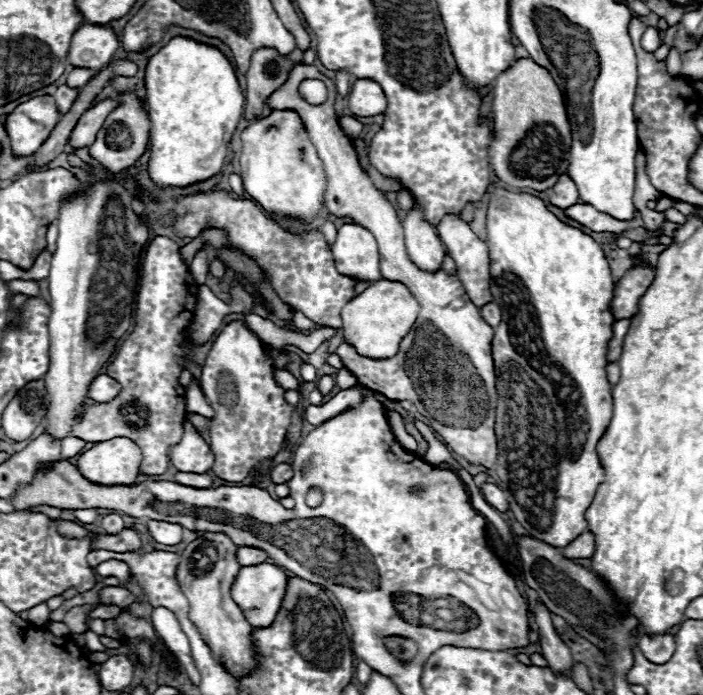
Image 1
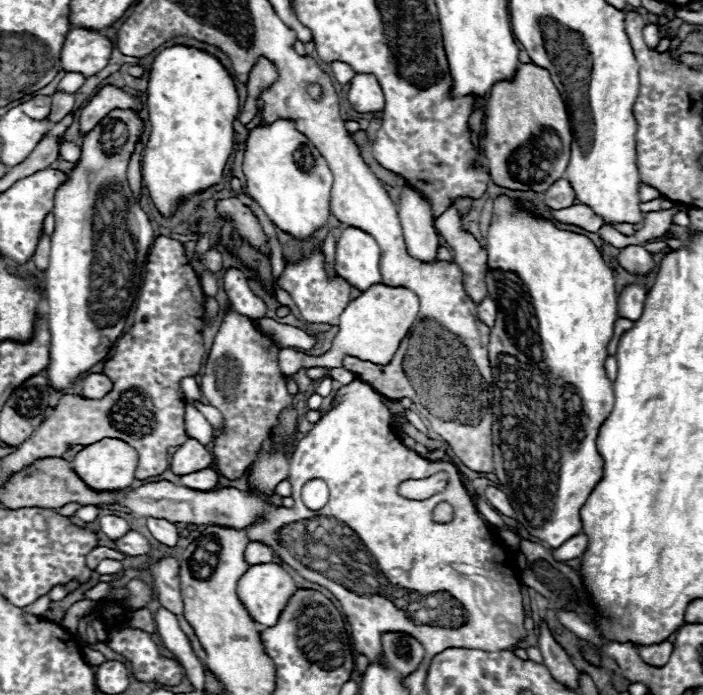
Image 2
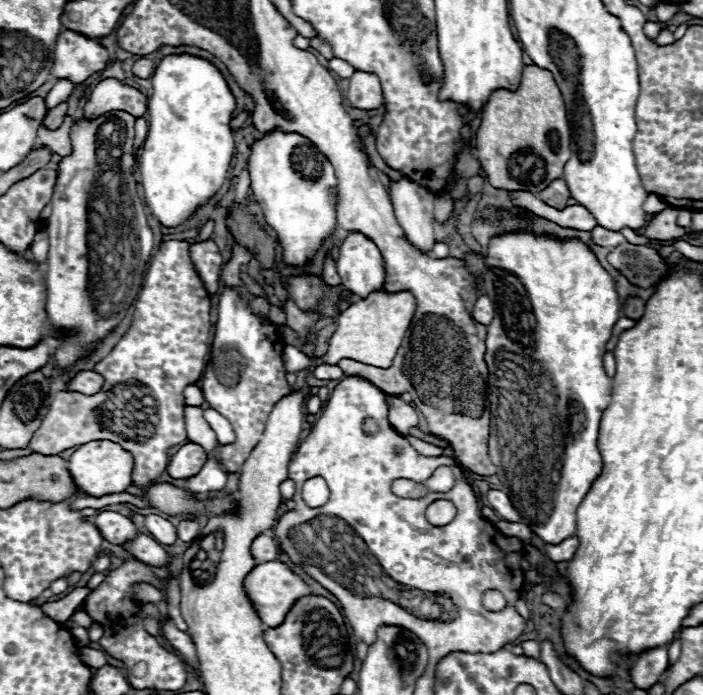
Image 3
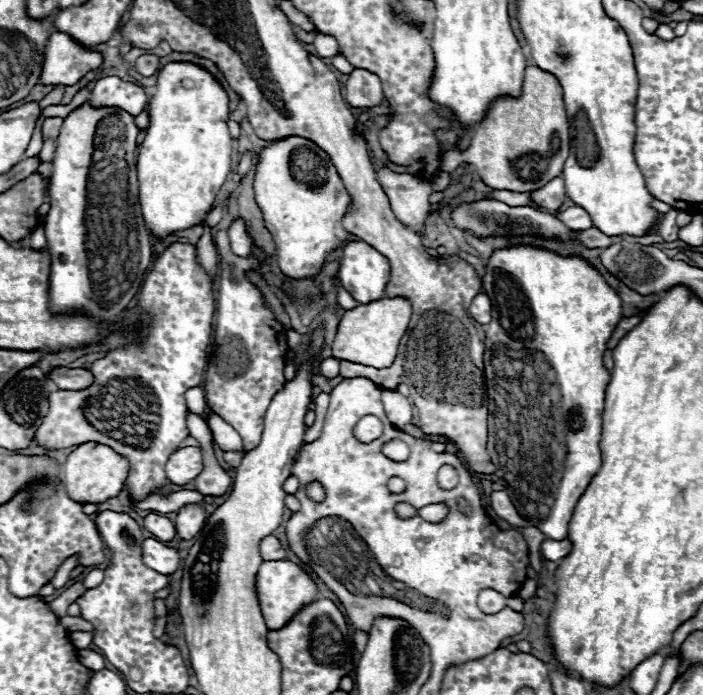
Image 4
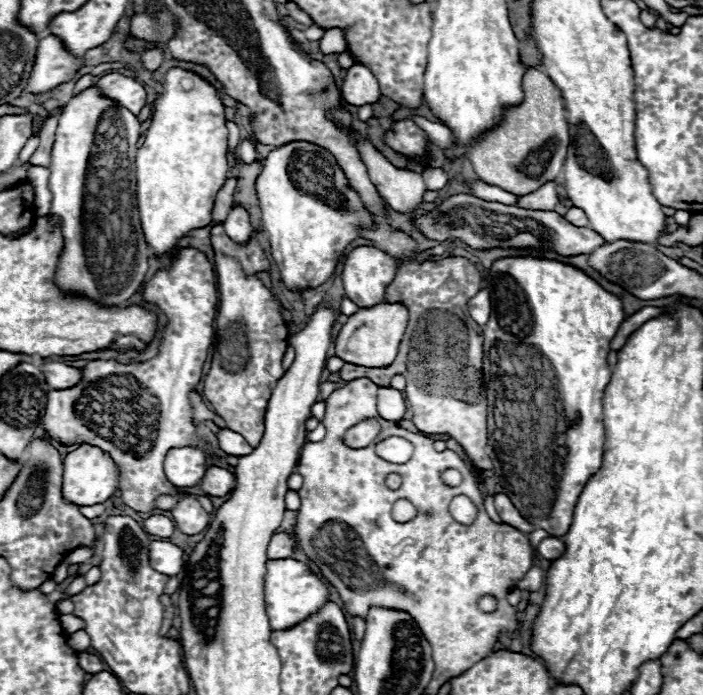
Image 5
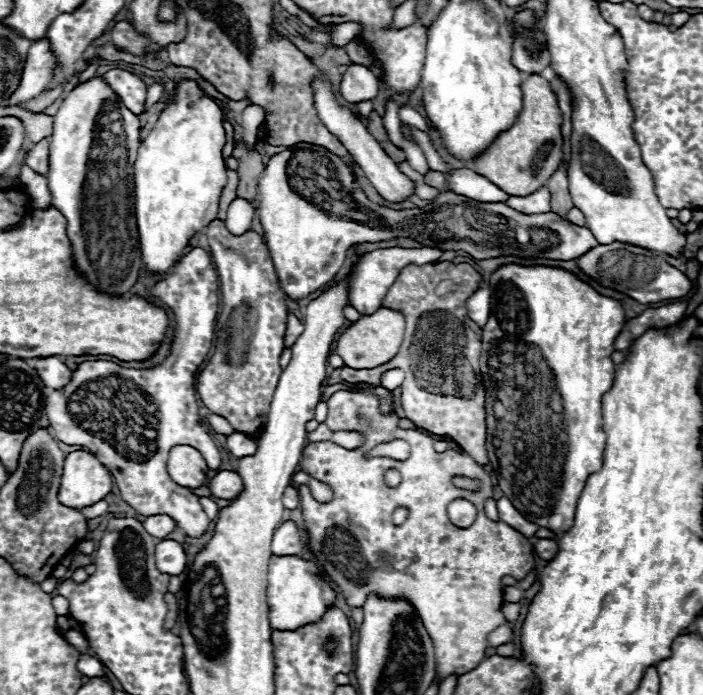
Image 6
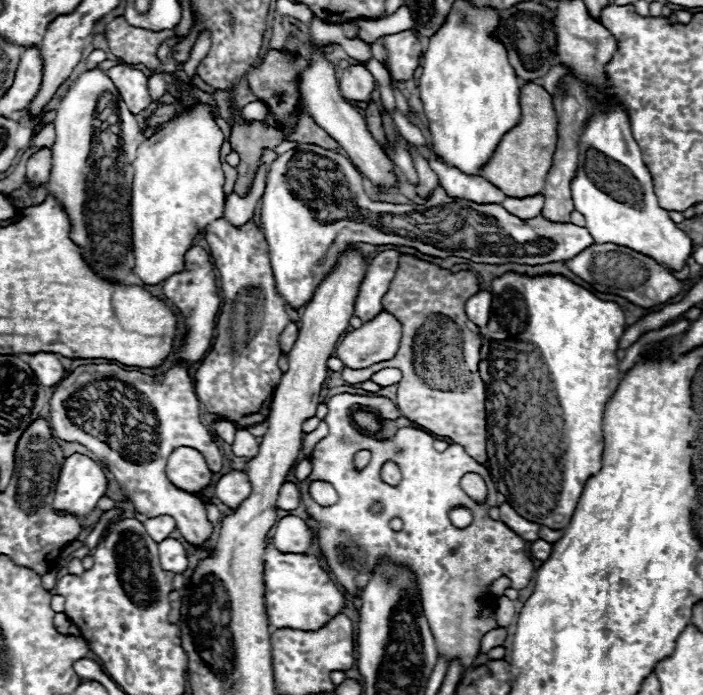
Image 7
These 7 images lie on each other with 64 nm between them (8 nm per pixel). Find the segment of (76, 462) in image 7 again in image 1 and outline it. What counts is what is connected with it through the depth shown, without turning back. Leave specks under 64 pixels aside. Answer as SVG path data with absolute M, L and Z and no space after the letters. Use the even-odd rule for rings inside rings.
M112 438L80 452L76 468L100 486L132 486L142 462L140 448L128 438Z

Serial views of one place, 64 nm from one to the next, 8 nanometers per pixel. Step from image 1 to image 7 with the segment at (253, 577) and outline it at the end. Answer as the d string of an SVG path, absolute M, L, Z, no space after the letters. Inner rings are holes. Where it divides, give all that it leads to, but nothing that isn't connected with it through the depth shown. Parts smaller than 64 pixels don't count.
M268 540L264 550L264 600L270 624L294 630L320 630L346 606L344 594L320 566L316 554L280 552L272 540Z

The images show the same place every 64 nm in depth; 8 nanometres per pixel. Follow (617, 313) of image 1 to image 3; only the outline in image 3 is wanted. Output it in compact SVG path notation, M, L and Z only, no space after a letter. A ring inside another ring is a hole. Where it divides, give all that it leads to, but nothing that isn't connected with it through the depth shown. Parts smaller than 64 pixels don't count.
M640 298L626 300L626 304L622 306L622 314L628 316L628 318L632 318L632 320L642 318L642 314L644 314L644 302Z

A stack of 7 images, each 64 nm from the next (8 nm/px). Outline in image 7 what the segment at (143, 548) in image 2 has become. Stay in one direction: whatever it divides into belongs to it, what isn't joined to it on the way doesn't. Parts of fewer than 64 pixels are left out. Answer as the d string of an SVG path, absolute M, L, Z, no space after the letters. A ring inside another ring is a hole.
M174 538L162 540L158 544L158 552L160 552L160 564L164 570L178 574L188 568L188 558L184 552L184 546L178 540L174 540Z

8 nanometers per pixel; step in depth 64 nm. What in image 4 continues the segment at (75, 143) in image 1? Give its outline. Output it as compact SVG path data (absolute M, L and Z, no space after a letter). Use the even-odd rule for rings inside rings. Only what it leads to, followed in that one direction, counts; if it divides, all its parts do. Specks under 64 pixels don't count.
M106 76L100 78L92 88L92 104L96 106L118 106L130 112L132 116L138 116L148 106L146 92L132 84L124 82L118 76Z

